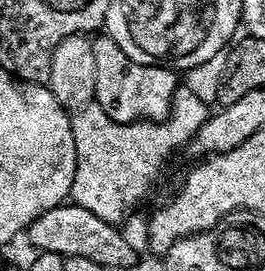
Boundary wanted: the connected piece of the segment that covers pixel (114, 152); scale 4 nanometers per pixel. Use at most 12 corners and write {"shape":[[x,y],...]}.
{"shape":[[185,84],[161,122],[71,118],[72,201],[121,224],[211,107]]}

